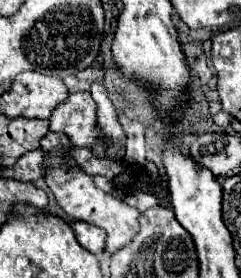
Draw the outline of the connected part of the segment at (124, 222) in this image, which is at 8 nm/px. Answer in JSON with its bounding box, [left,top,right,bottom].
[44,149,140,253]

